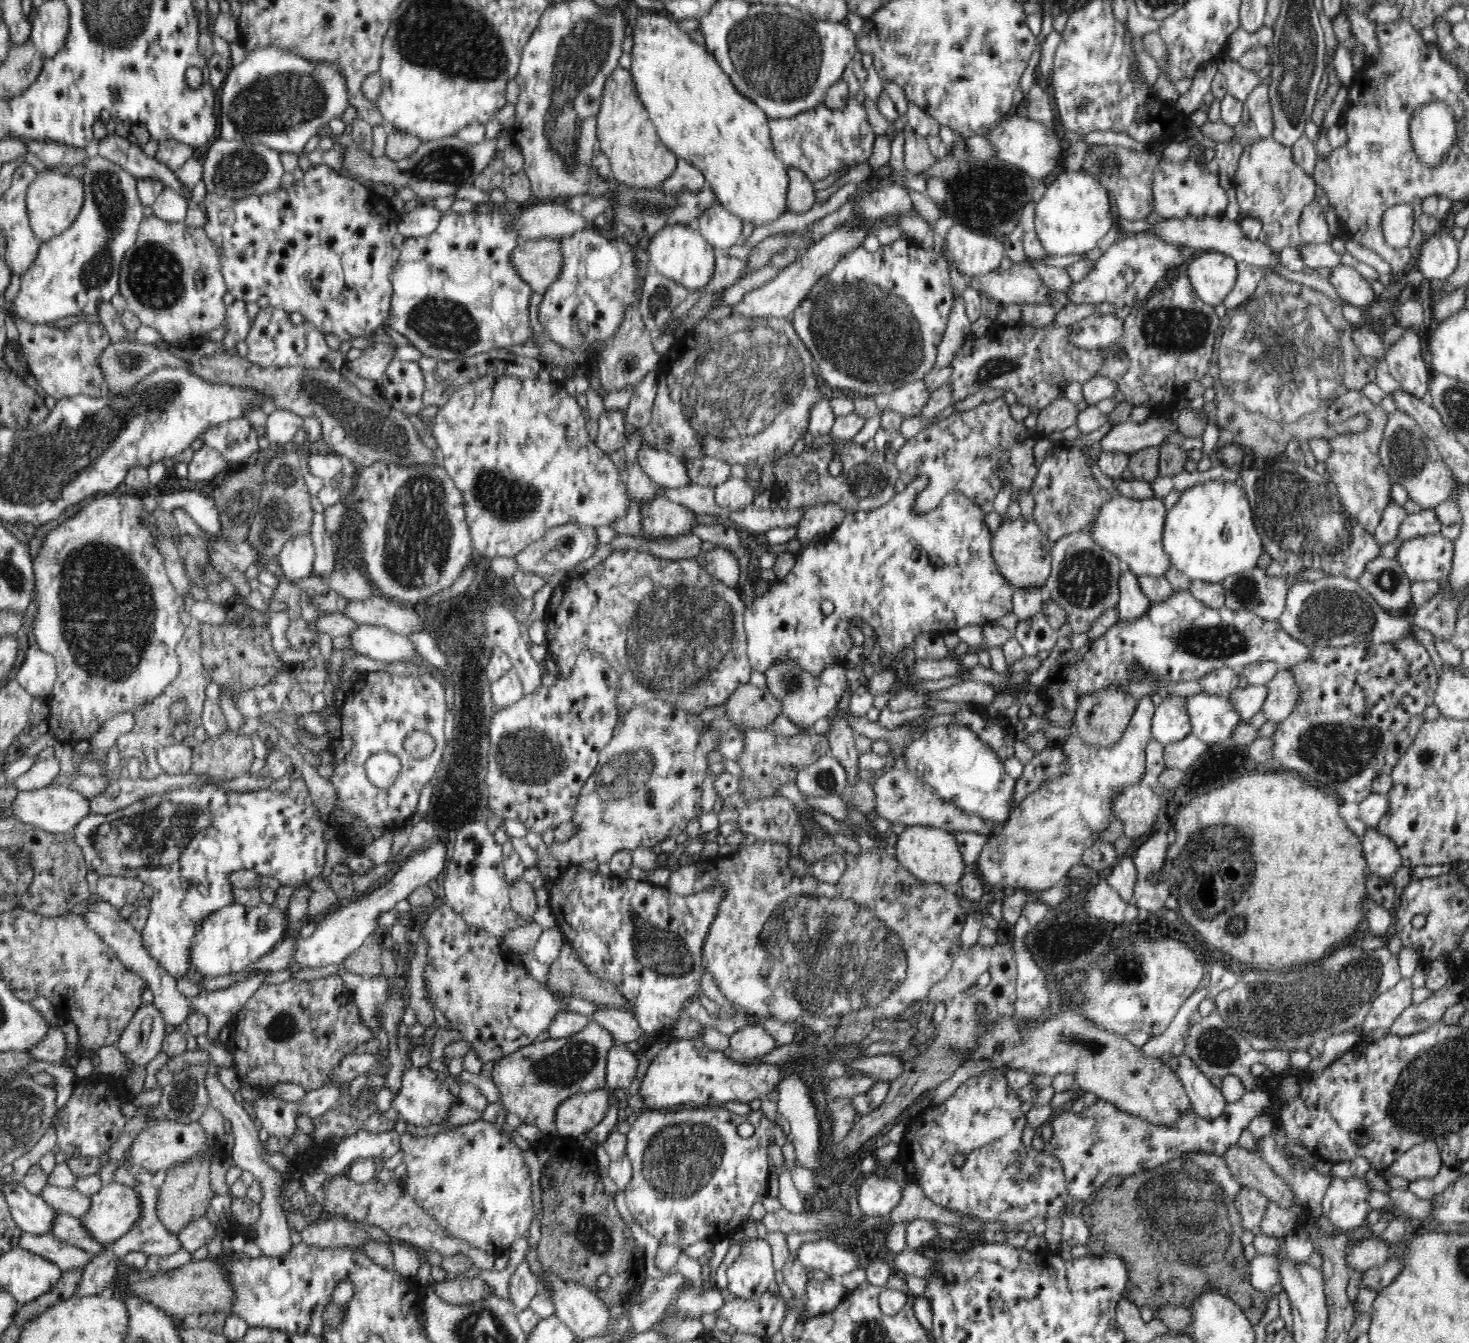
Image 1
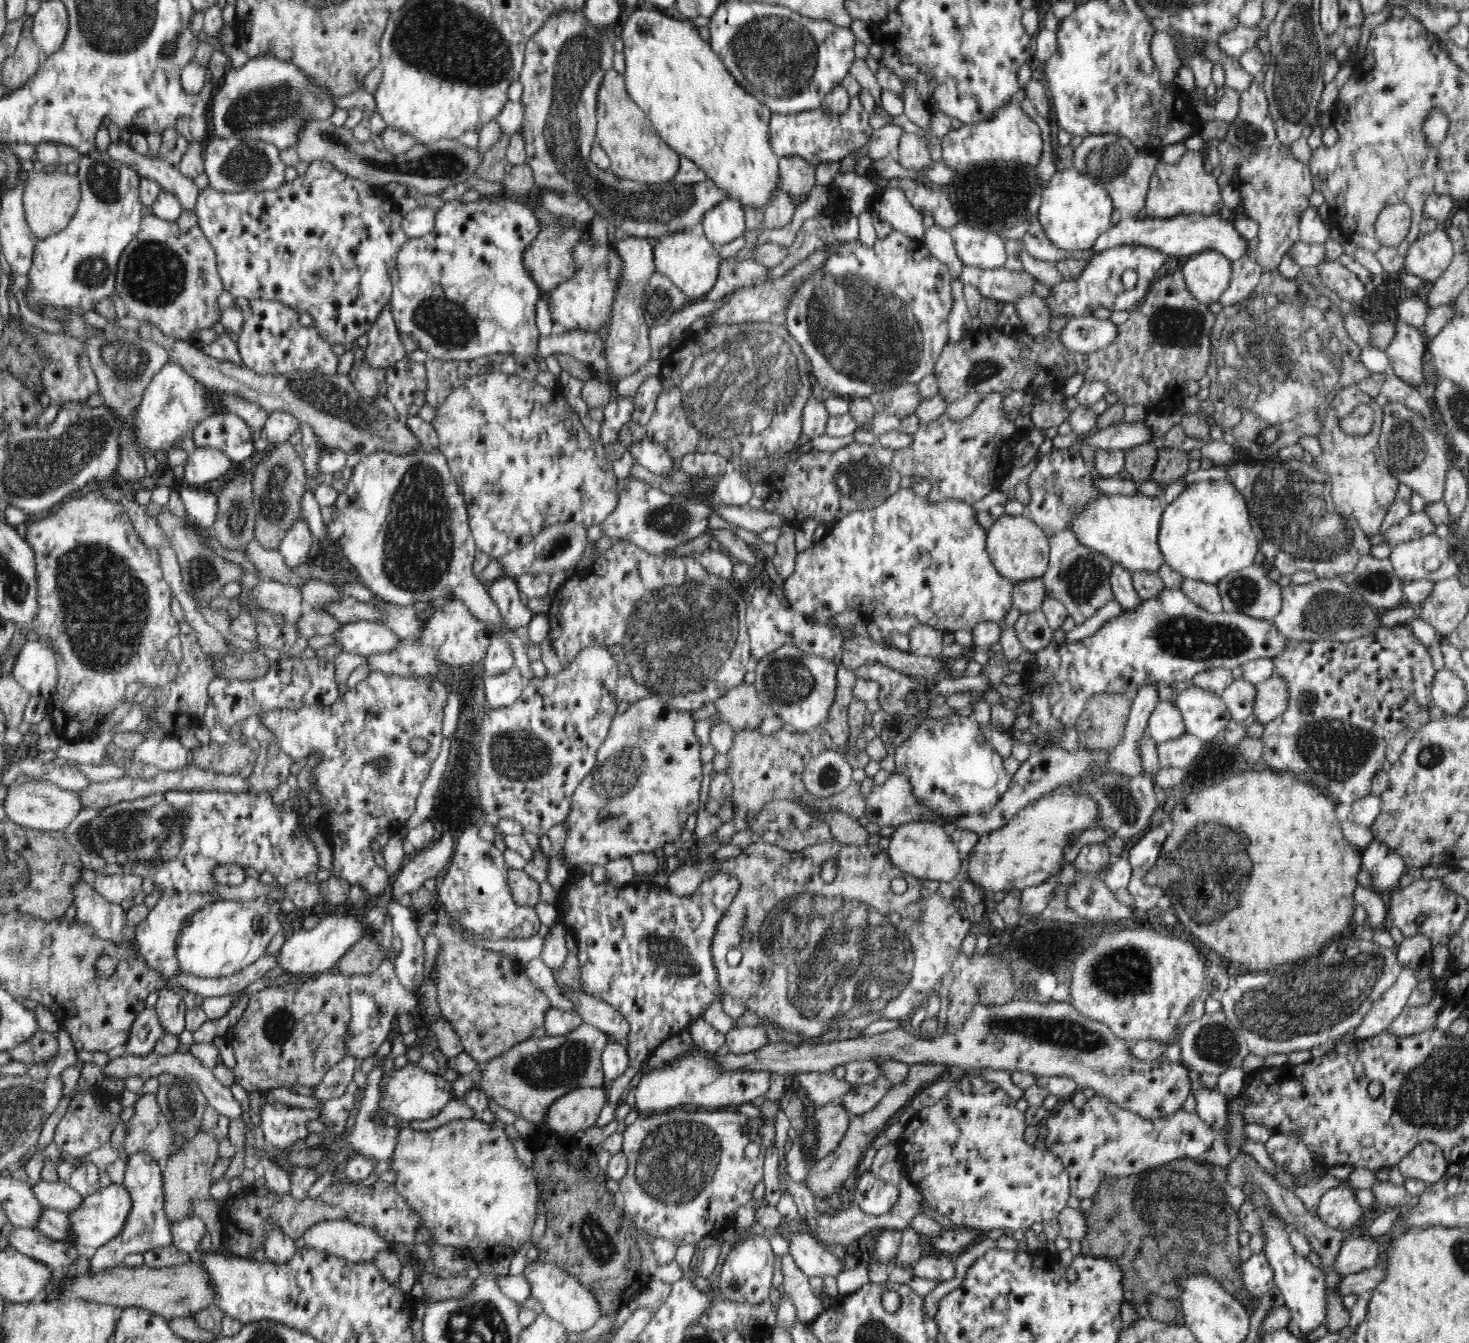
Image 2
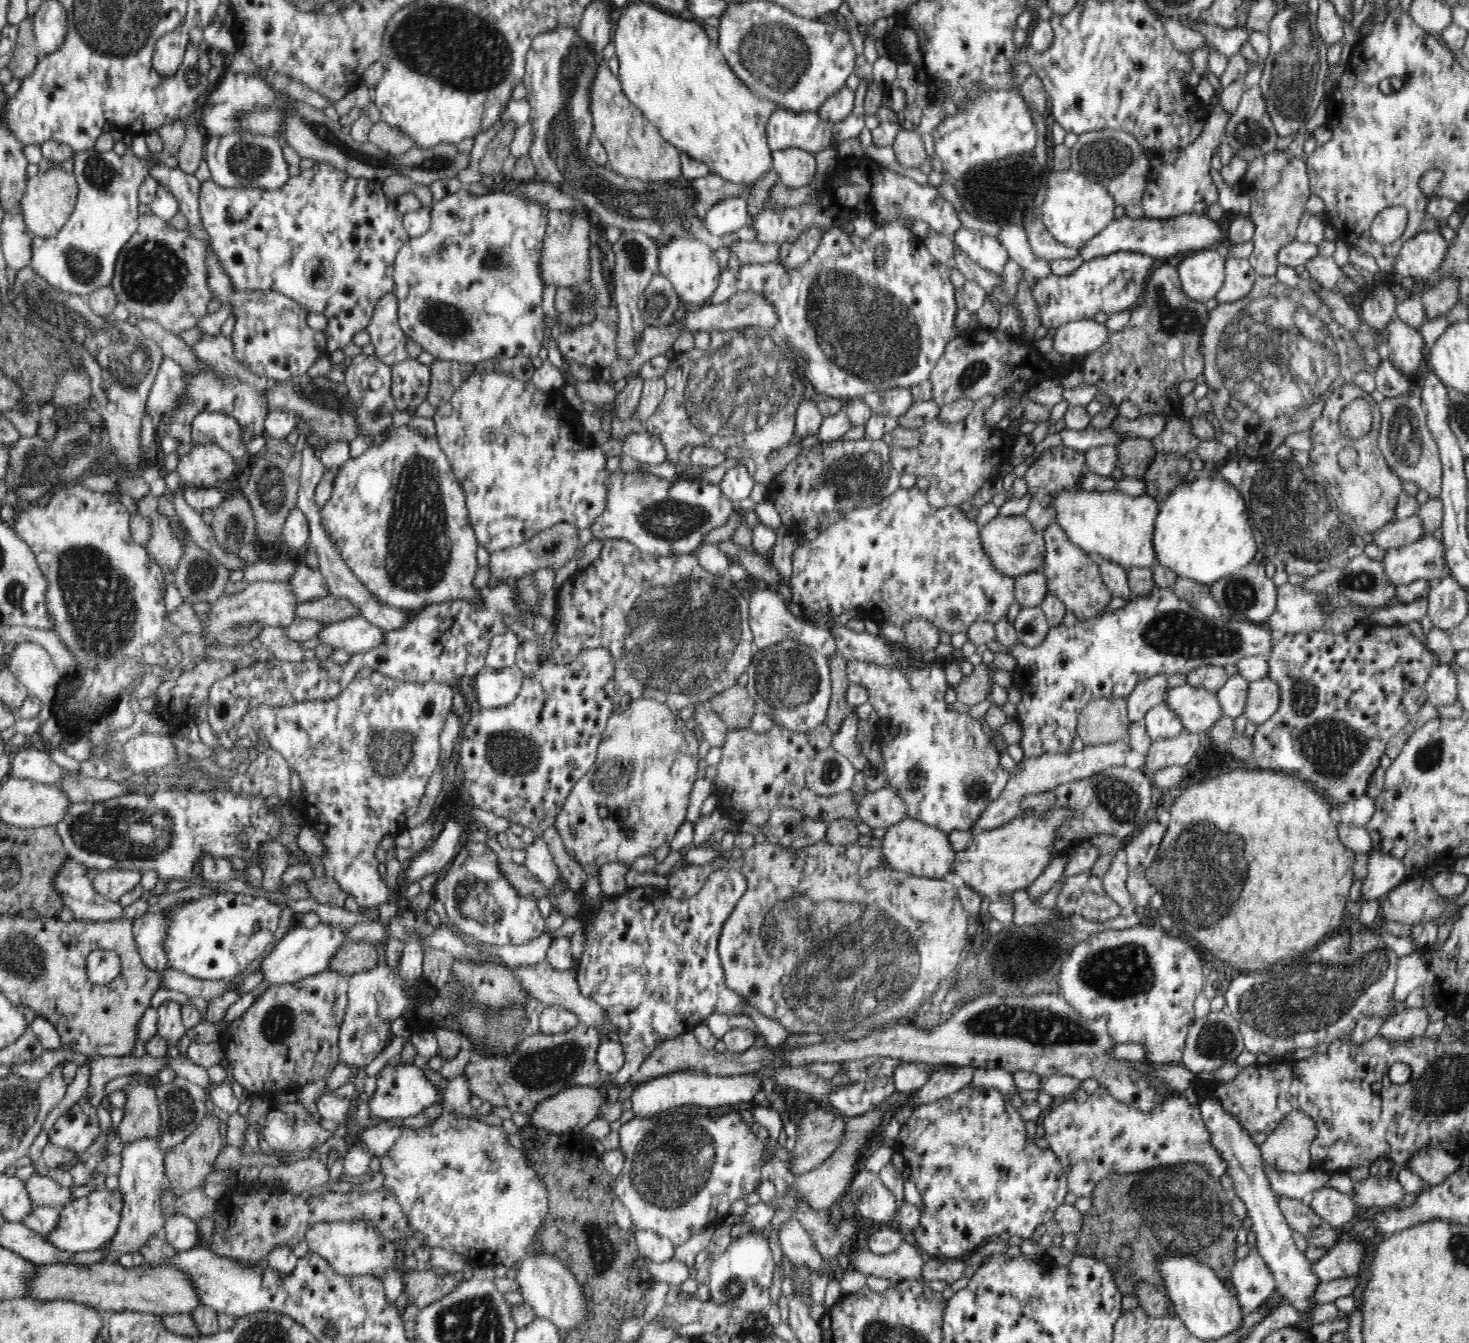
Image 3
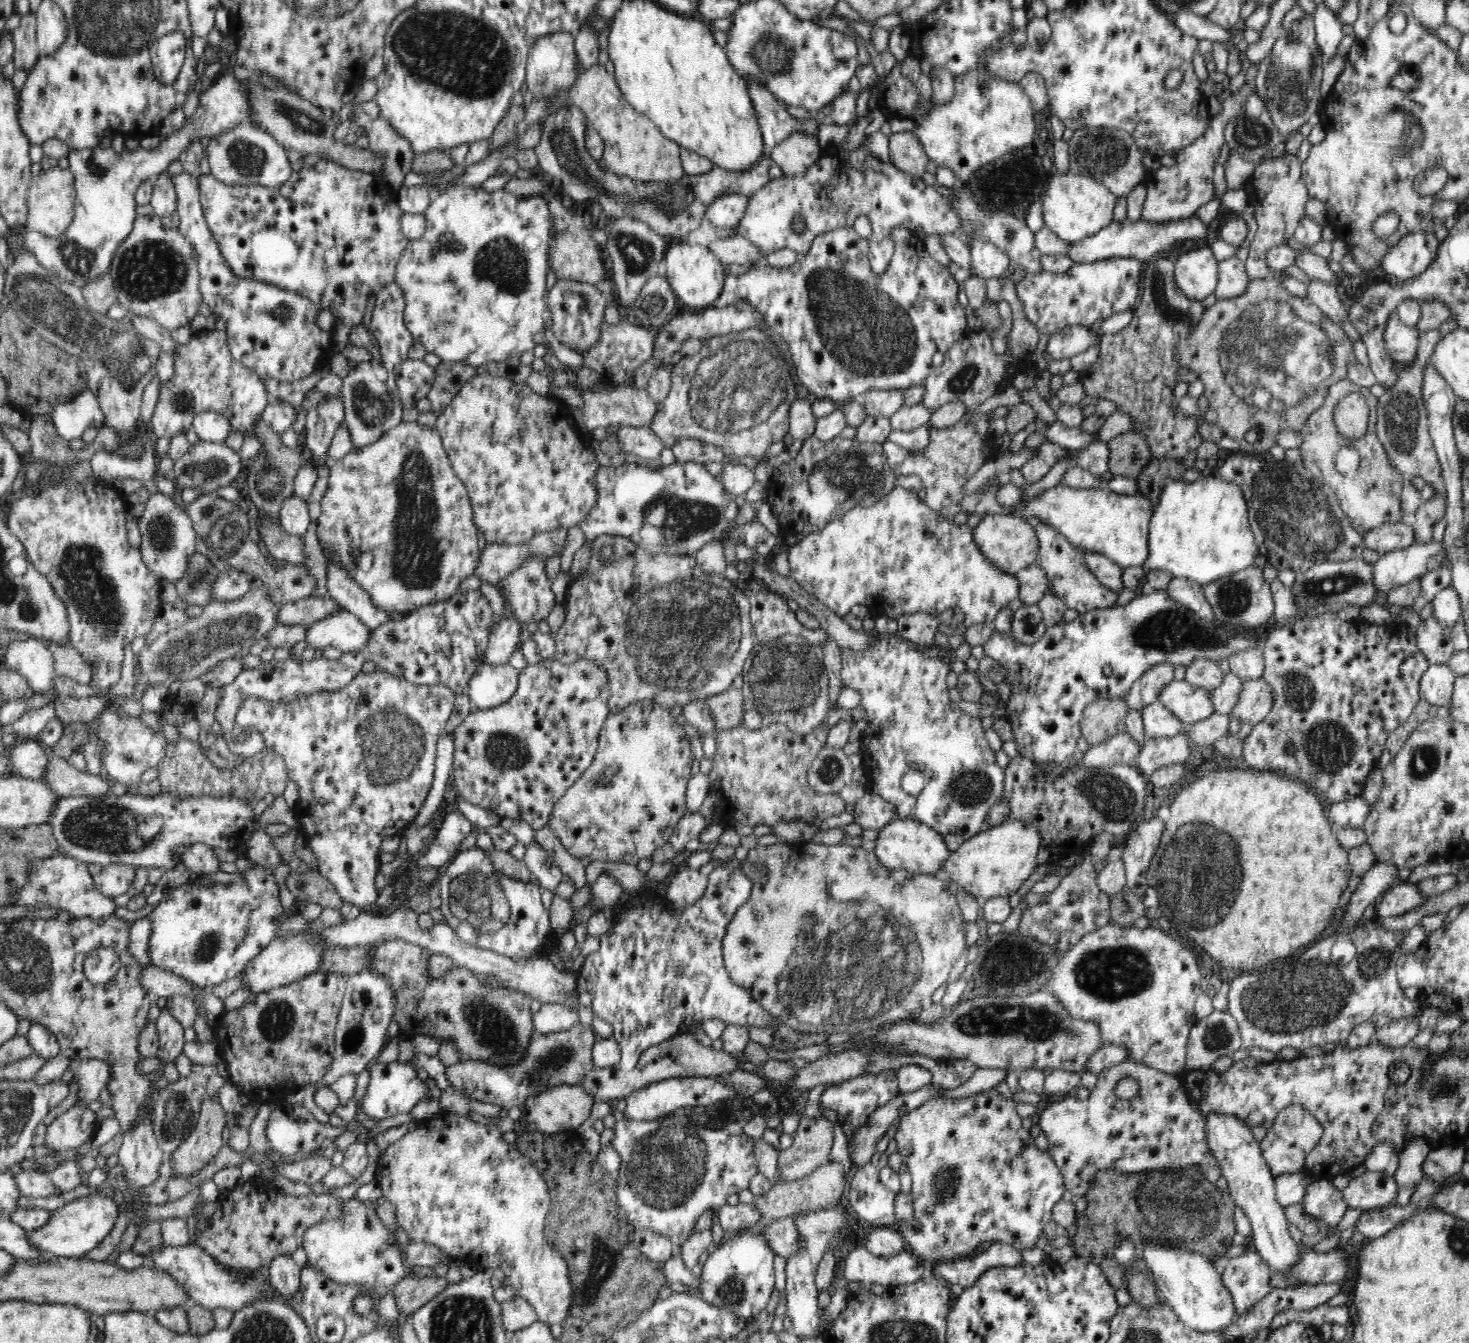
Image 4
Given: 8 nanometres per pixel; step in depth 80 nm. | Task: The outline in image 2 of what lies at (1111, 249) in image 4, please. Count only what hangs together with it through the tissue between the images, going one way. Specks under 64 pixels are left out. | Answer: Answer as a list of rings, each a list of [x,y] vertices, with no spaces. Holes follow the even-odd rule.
[[[1194,212],[1169,219],[1148,217],[1138,220],[1132,216],[1123,215],[1117,225],[1112,225],[1101,238],[1098,238],[1092,250],[1097,255],[1122,244],[1152,247],[1169,257],[1186,257],[1203,251],[1217,251],[1231,262],[1241,260],[1246,252],[1249,252],[1247,241],[1238,234],[1232,221],[1222,219],[1219,215],[1204,216]]]

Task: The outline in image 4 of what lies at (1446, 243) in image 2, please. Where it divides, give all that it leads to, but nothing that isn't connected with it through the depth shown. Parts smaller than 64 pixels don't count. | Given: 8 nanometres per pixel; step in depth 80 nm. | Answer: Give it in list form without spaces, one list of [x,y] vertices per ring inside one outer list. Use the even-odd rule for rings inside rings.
[[[1417,229],[1410,235],[1403,237],[1396,247],[1389,249],[1385,258],[1378,263],[1377,268],[1382,269],[1383,273],[1392,275],[1397,279],[1412,280],[1421,276],[1436,261],[1440,244],[1441,241],[1438,240],[1433,232],[1429,230],[1424,232]]]

